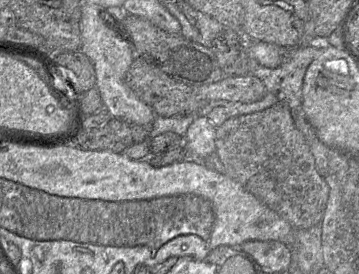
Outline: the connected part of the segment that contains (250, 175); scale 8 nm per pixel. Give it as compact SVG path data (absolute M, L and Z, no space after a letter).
M278 101L265 110L228 118L216 128L215 145L215 152L223 162L226 173L294 229L306 229L321 223L329 196L329 186L318 173L310 147L296 127L286 103Z

